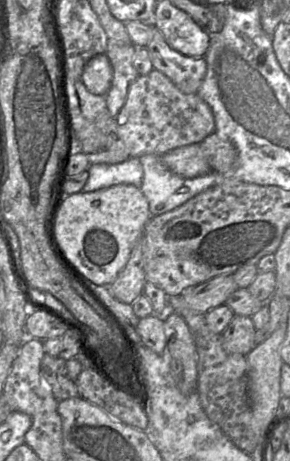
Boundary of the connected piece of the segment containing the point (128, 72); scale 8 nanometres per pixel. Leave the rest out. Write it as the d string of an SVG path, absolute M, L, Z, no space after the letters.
M108 39L106 56L112 66L112 81L105 94L106 109L115 117L123 106L131 84L139 76L133 66L133 56L136 50L134 44L118 43Z

